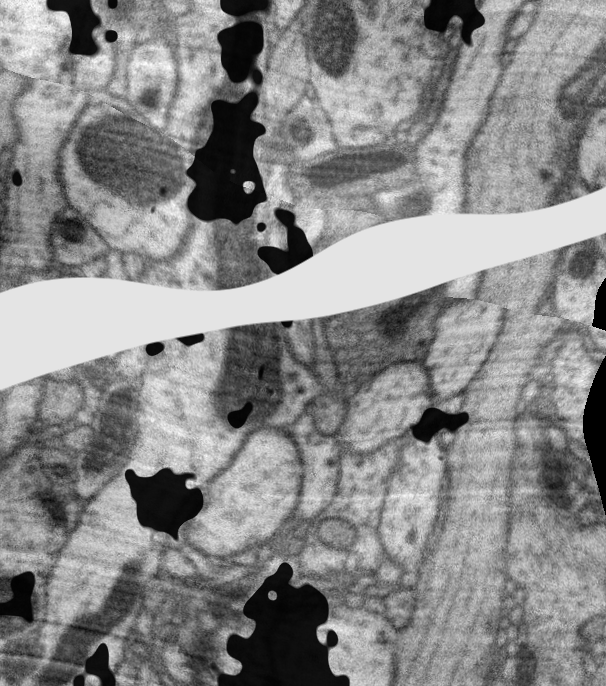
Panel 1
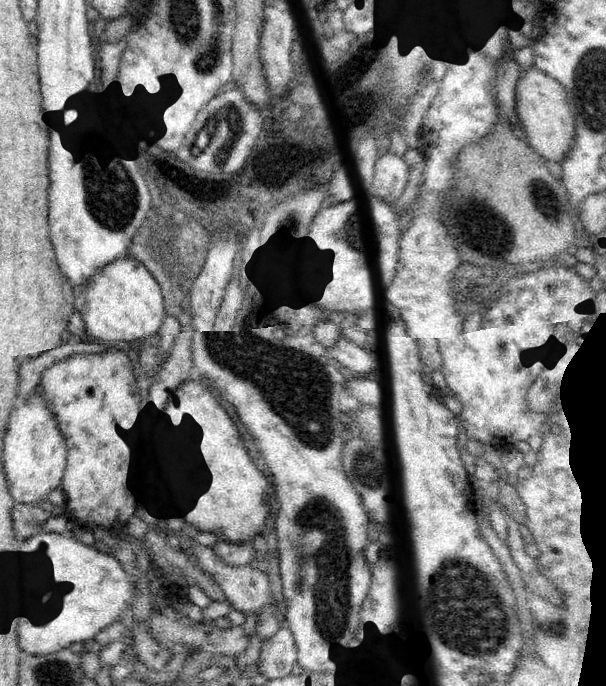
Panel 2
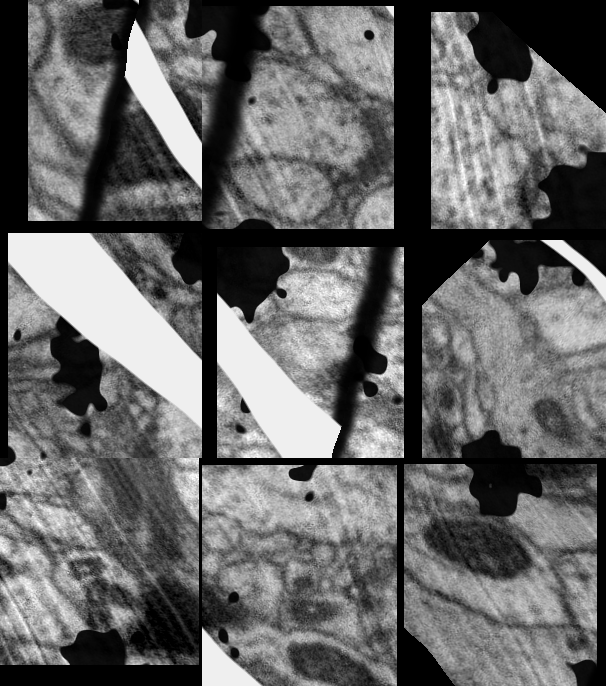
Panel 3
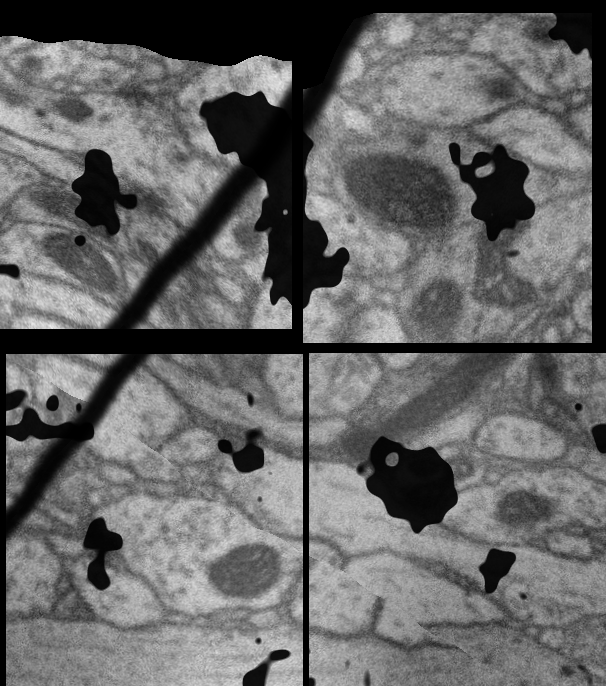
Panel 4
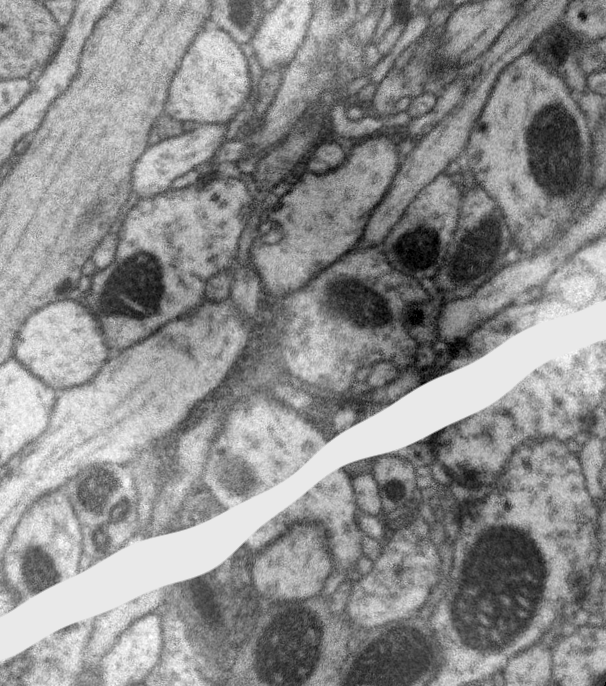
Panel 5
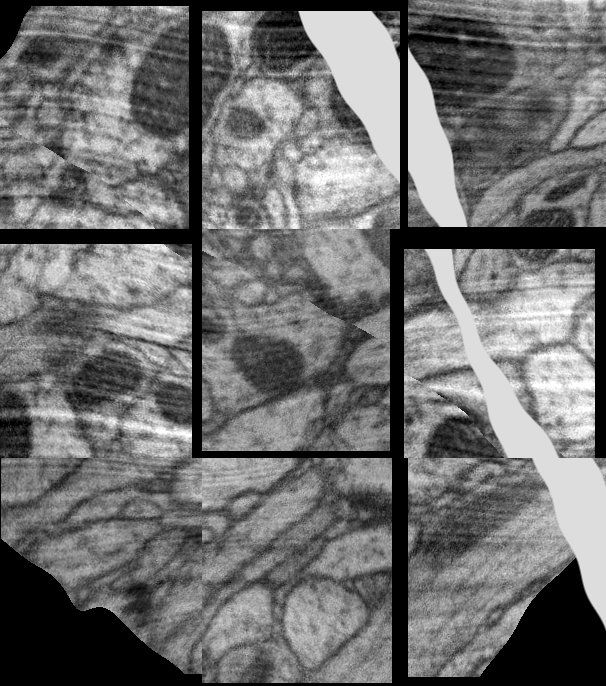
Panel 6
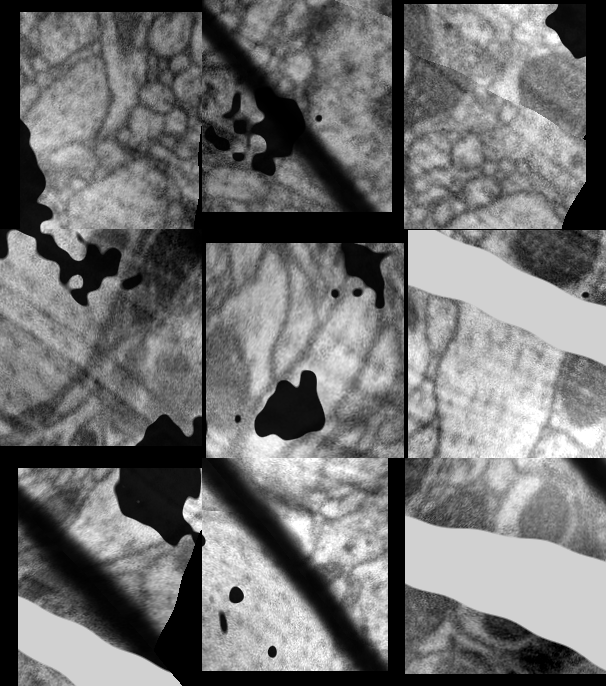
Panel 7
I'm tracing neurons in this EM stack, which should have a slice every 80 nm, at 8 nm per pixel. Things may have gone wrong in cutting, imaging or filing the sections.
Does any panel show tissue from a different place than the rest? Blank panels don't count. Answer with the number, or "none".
7

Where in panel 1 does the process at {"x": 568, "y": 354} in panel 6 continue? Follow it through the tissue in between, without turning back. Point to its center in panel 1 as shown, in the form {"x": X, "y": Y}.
{"x": 398, "y": 399}

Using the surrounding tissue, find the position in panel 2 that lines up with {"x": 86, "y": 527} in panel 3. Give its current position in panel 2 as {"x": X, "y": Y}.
{"x": 282, "y": 95}

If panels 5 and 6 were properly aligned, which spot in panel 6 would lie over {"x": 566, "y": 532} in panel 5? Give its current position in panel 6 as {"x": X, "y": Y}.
{"x": 106, "y": 92}

